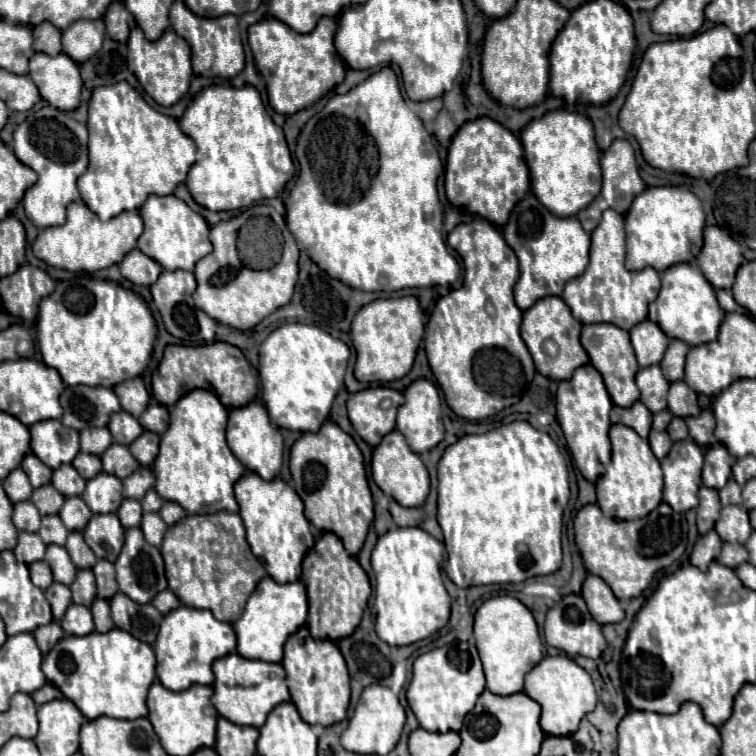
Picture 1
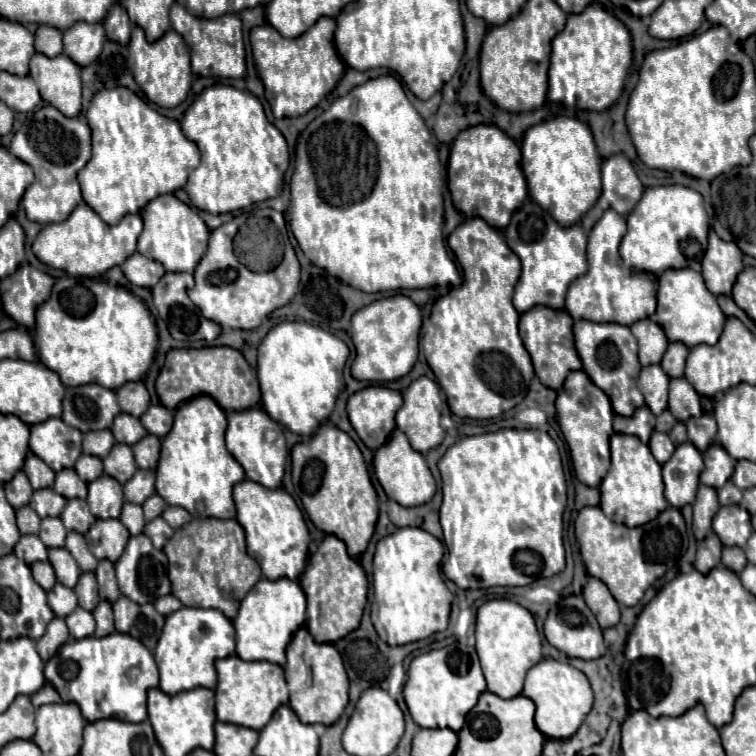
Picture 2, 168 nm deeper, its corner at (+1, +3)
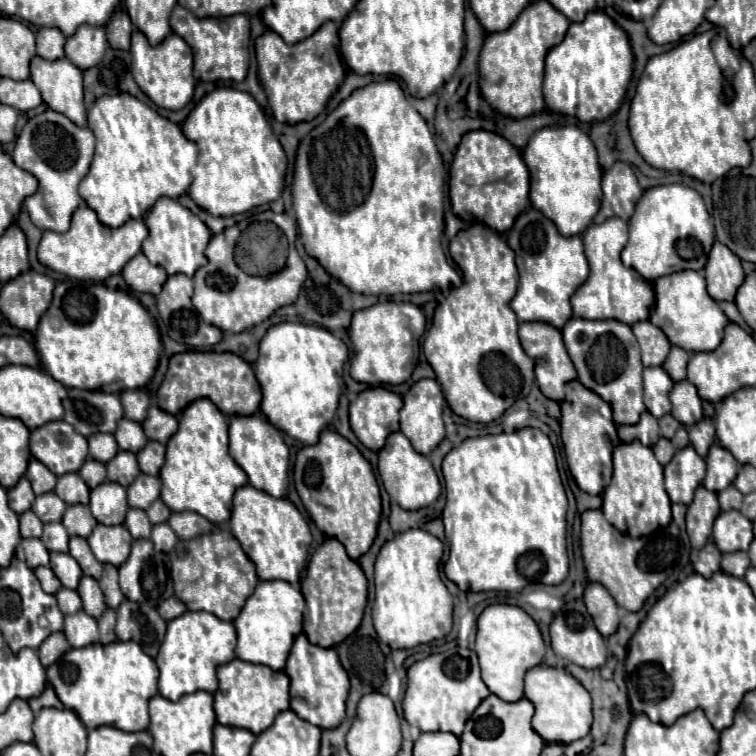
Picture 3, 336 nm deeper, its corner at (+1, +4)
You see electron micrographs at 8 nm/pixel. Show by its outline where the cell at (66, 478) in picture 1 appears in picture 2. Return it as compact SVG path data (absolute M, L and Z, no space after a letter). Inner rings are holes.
M66 468L64 472L58 472L56 474L56 484L54 484L54 490L64 496L66 500L70 498L86 498L88 494L88 484L84 484L84 480L80 480L76 476L76 470L72 468Z

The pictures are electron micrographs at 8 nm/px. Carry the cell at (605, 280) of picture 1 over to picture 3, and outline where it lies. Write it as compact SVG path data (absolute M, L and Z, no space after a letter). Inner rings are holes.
M610 217L600 225L590 225L584 233L584 253L590 265L590 277L582 283L572 295L572 311L582 319L616 319L626 325L634 325L638 321L648 319L654 291L652 285L642 279L634 269L622 265L620 254L628 241L628 226L620 217Z

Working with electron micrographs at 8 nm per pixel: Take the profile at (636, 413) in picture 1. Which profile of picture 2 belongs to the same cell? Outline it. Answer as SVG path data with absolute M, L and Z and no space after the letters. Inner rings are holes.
M646 406L638 408L636 416L630 418L614 416L614 432L638 436L644 444L648 444L650 434L654 432L654 424L656 424L656 416L652 416L652 412L648 412Z

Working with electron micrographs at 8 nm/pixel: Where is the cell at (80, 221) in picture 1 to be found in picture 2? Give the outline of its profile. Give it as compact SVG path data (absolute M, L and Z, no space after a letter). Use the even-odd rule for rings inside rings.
M86 204L74 208L68 220L58 224L46 224L40 234L36 236L32 250L36 258L52 268L64 270L70 276L88 276L96 278L106 270L120 266L128 256L136 252L136 240L142 232L142 218L140 214L126 214L120 224L108 226L104 224L98 214L88 208Z

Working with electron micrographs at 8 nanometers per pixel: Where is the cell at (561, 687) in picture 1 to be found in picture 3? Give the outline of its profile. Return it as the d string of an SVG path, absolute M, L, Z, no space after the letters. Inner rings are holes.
M544 663L532 667L524 677L524 697L536 707L532 727L546 743L572 743L588 735L592 723L592 701L586 687L576 683L568 671Z

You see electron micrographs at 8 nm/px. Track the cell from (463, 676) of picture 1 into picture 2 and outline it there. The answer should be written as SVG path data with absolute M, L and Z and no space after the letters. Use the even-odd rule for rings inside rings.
M446 646L428 654L420 654L412 660L404 686L404 700L412 720L420 728L450 728L458 732L466 720L466 714L476 706L478 696L484 690L486 680L478 658L458 650L456 646Z

